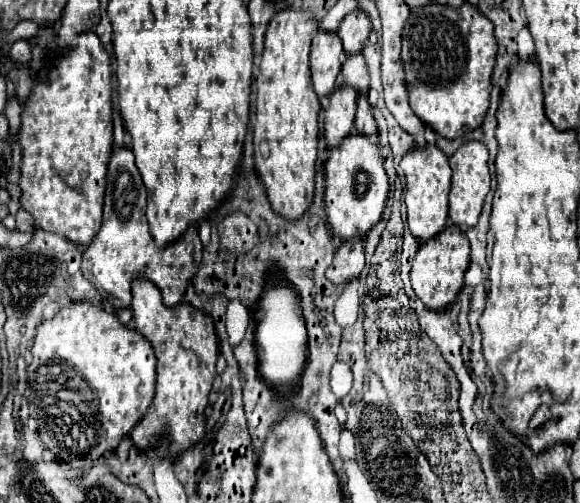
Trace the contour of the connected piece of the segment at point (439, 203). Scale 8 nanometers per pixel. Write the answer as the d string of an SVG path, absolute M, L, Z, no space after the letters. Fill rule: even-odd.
M418 147L412 149L400 163L406 175L406 209L408 209L408 227L412 235L426 243L428 239L434 239L438 233L444 231L448 221L448 191L450 191L450 179L452 169L448 163L448 157L436 147Z

